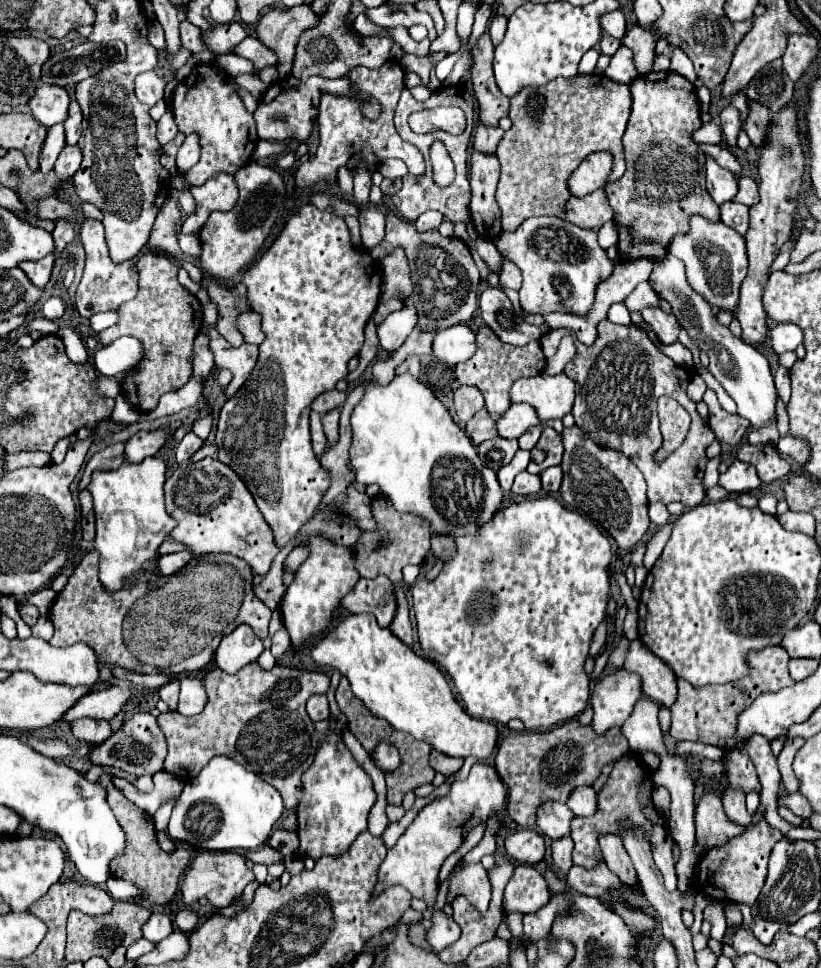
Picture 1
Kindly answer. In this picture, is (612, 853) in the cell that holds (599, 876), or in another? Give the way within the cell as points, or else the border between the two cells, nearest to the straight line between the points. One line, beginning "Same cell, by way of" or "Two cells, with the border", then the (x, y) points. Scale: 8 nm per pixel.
Two cells, with the border (601, 859), (605, 862), (605, 865), (607, 865), (608, 870), (611, 871), (612, 874), (617, 875), (617, 877), (619, 877), (619, 879), (626, 886)

